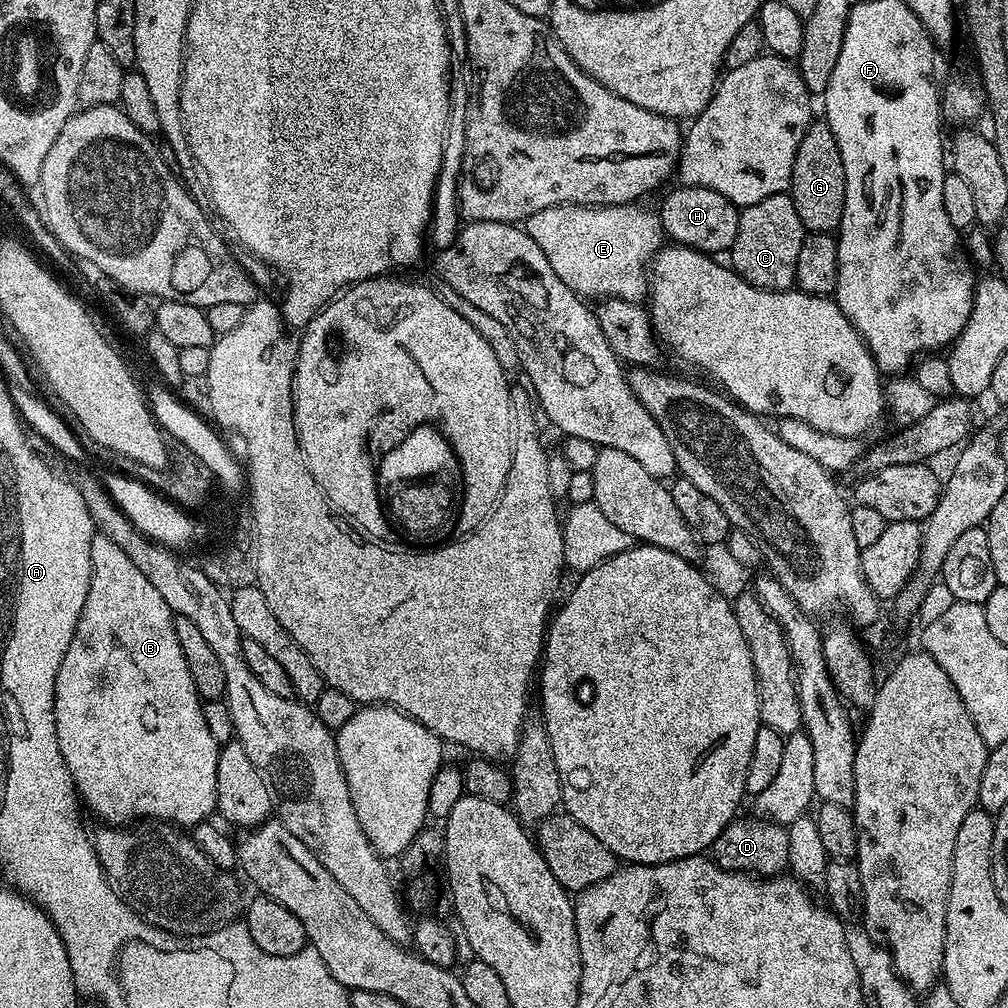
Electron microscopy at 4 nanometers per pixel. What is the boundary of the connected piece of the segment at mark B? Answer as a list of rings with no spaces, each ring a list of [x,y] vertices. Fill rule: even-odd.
[[[99,534],[93,535],[92,545],[90,546],[90,562],[92,563],[92,577],[90,578],[90,590],[86,594],[86,602],[82,606],[82,614],[78,626],[72,635],[70,646],[66,650],[66,654],[62,658],[62,666],[58,670],[58,678],[56,679],[56,697],[54,698],[54,718],[56,719],[56,733],[58,734],[58,750],[62,754],[62,758],[66,762],[66,766],[72,775],[72,783],[78,793],[79,799],[93,812],[96,816],[101,816],[103,823],[108,826],[124,826],[129,822],[139,821],[141,818],[151,818],[154,820],[163,820],[165,824],[175,824],[181,829],[188,830],[197,824],[205,823],[209,819],[208,815],[216,812],[216,771],[218,770],[218,754],[221,745],[216,743],[214,734],[210,734],[210,730],[206,726],[206,718],[202,701],[196,687],[194,686],[194,678],[190,678],[190,666],[186,666],[186,658],[182,658],[182,646],[178,646],[178,634],[176,633],[176,622],[174,614],[170,610],[170,606],[166,606],[166,602],[162,598],[162,594],[158,594],[158,590],[154,590],[154,586],[150,582],[150,578],[146,578],[146,574],[142,574],[142,570],[138,570],[138,566],[134,566],[134,562],[130,562],[130,558],[126,558],[126,553],[121,547],[116,546],[114,542]]]

